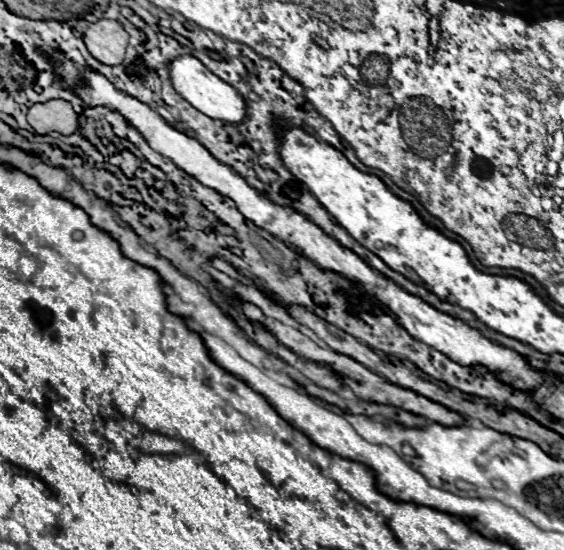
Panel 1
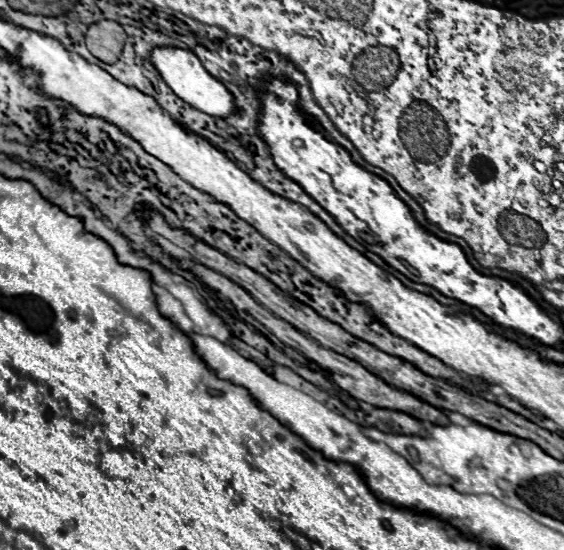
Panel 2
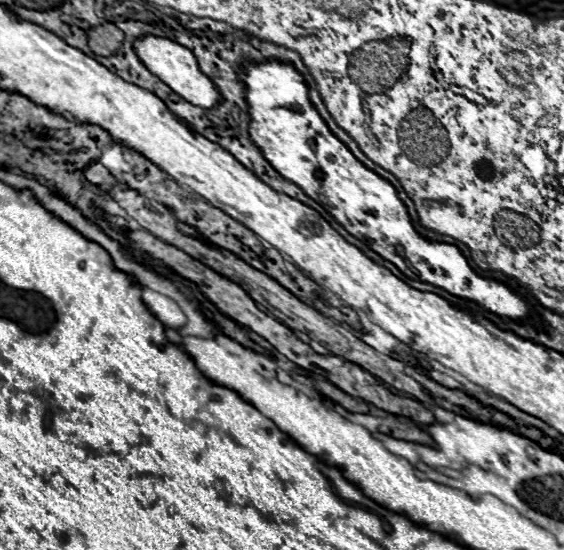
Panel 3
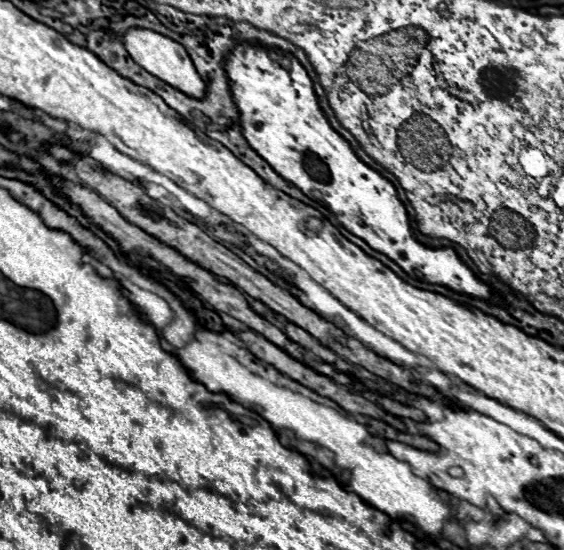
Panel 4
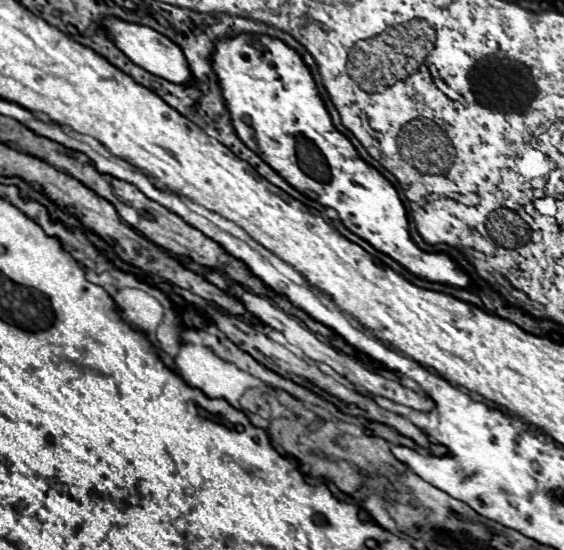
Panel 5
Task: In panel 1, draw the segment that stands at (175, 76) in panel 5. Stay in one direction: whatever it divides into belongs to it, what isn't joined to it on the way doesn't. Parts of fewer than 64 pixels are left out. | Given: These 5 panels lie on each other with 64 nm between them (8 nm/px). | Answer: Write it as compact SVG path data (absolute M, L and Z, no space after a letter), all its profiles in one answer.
M182 56L170 64L170 76L174 88L182 94L184 100L188 100L194 108L204 112L210 118L224 120L224 122L242 122L246 118L246 102L244 98L224 80L220 80L216 74L212 74L198 58L194 56Z

